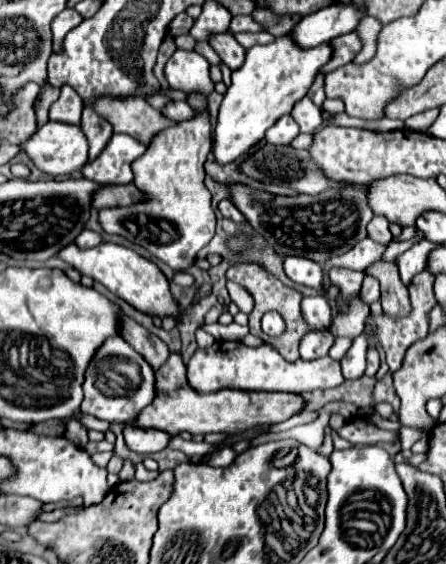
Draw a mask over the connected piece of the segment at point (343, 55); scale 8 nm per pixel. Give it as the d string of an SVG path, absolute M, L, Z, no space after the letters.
M339 39L331 41L331 49L335 49L335 53L331 55L331 61L321 69L321 73L329 73L341 65L347 65L353 61L353 57L359 53L361 49L361 41L359 43L339 43Z

